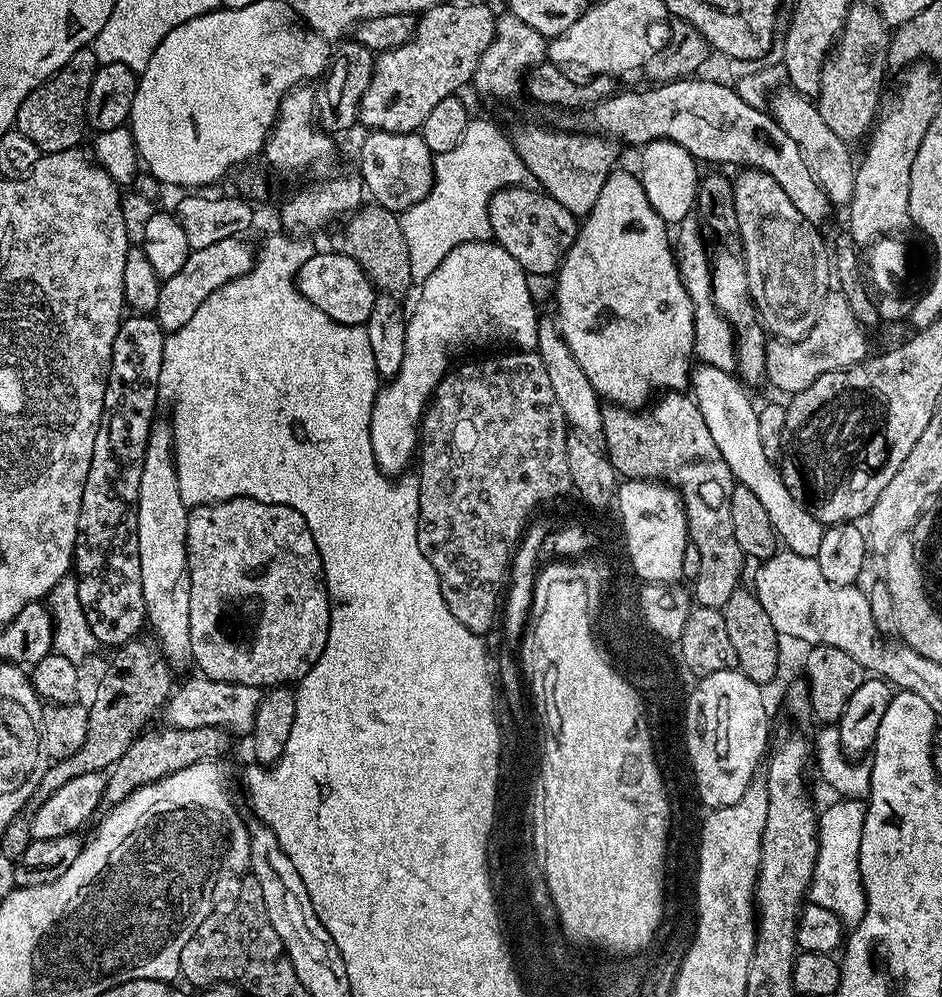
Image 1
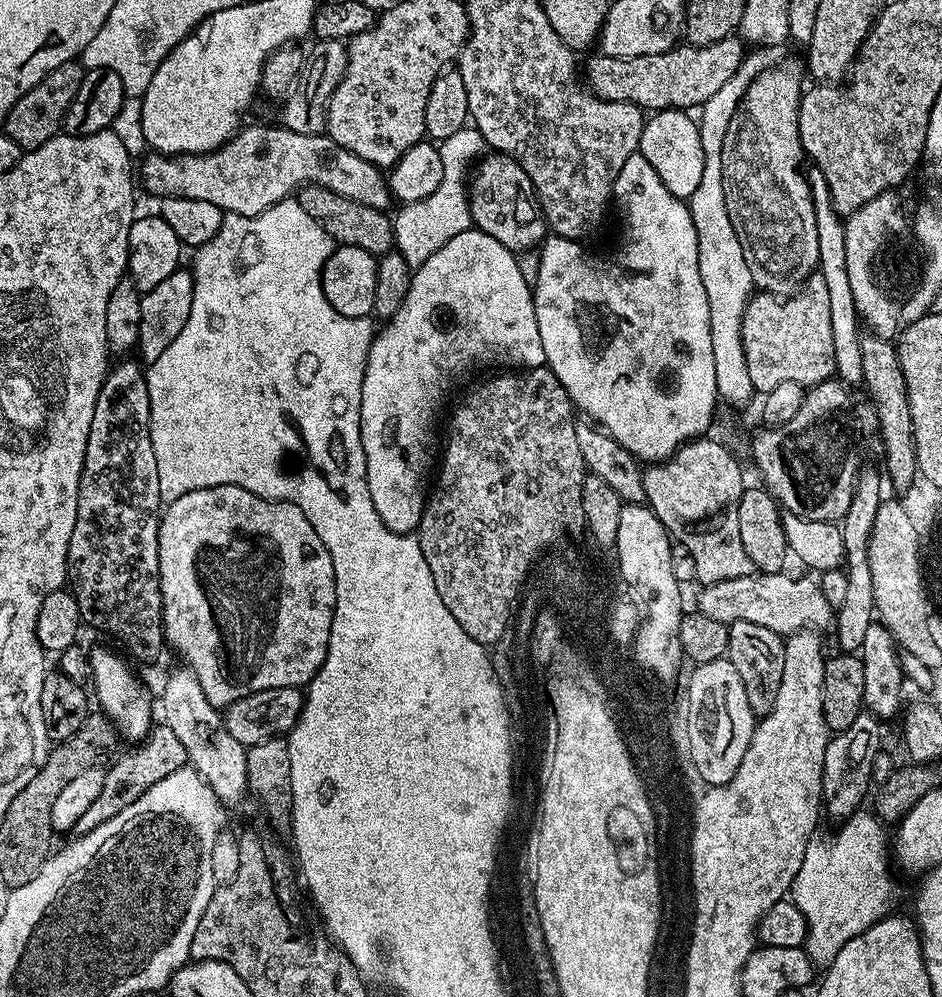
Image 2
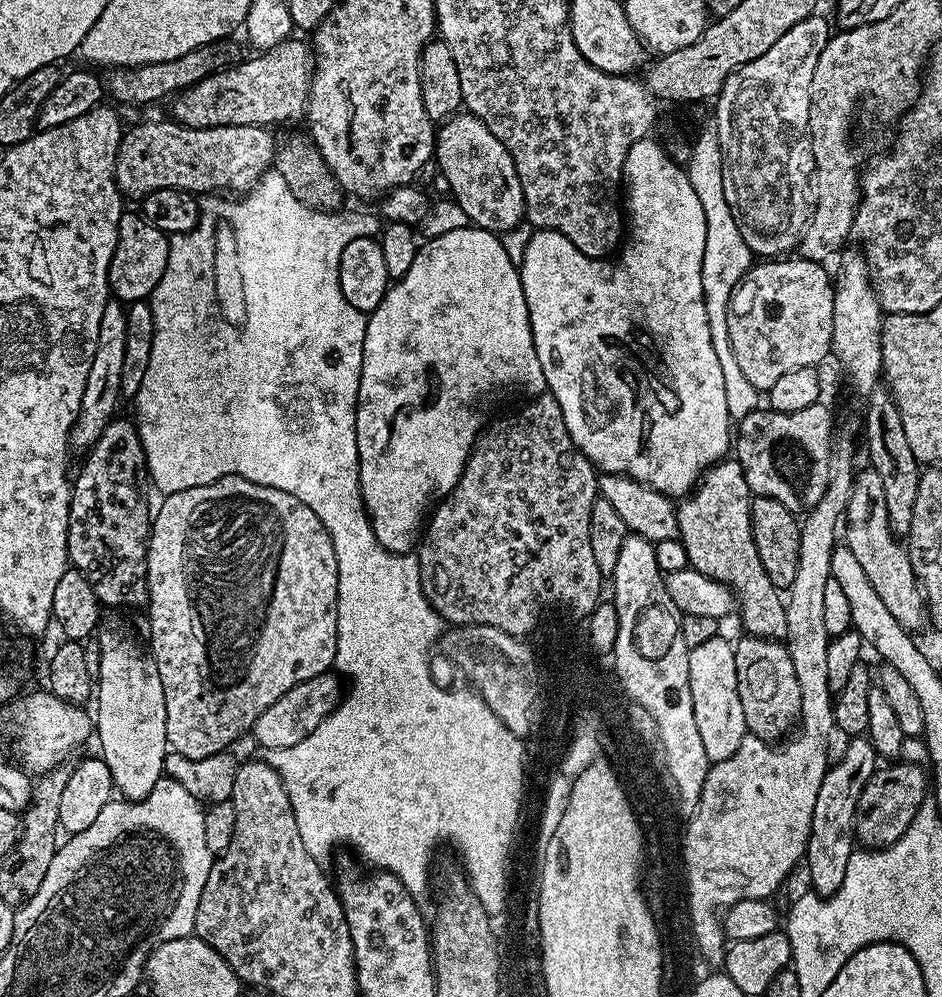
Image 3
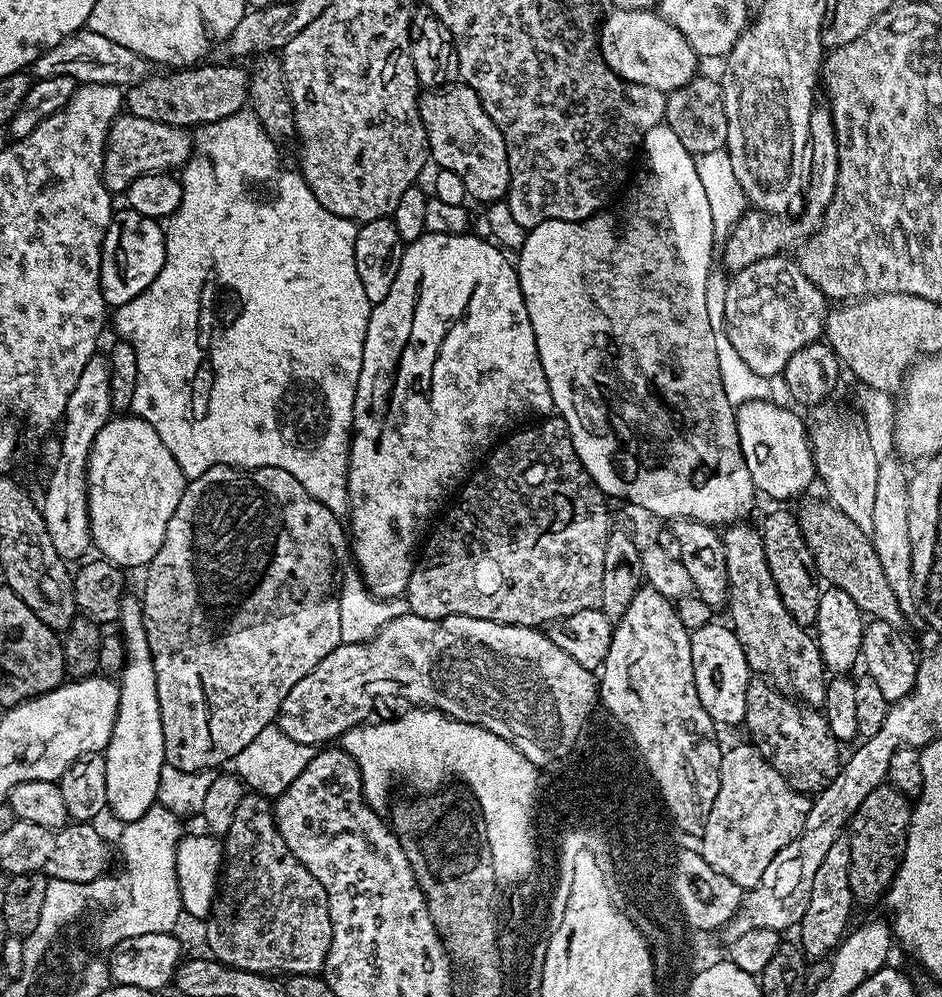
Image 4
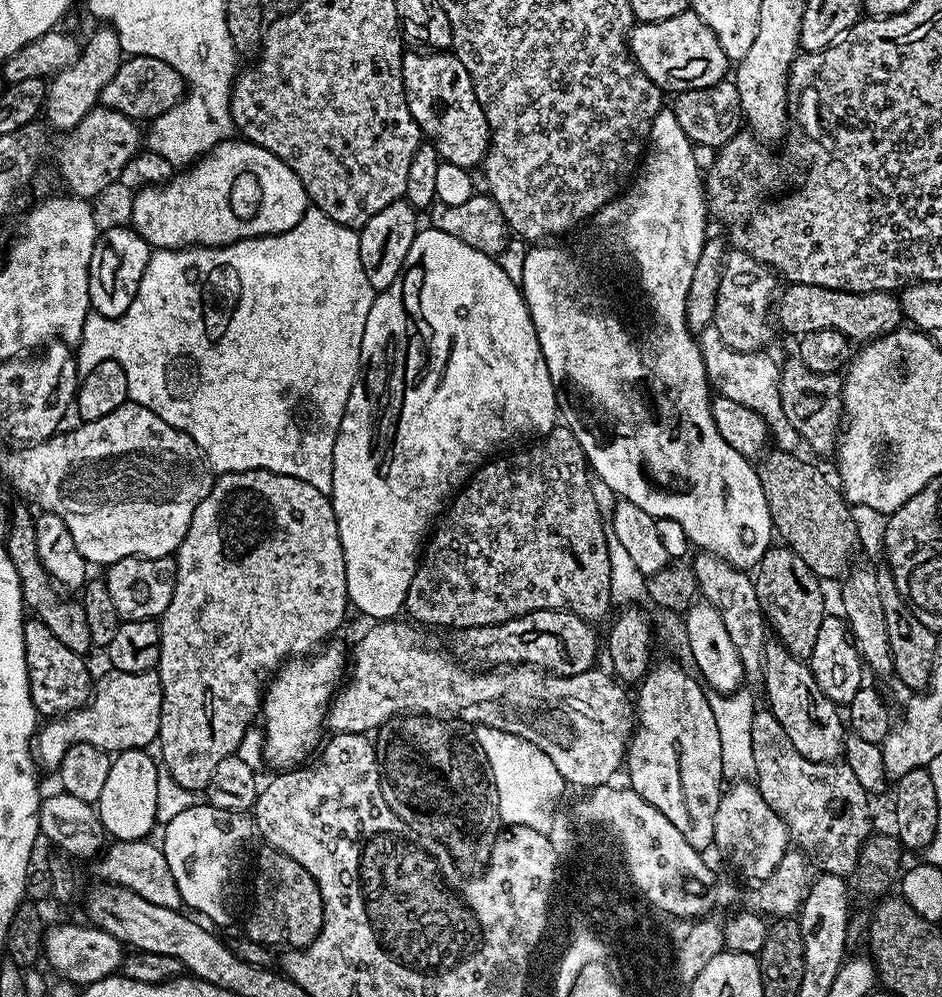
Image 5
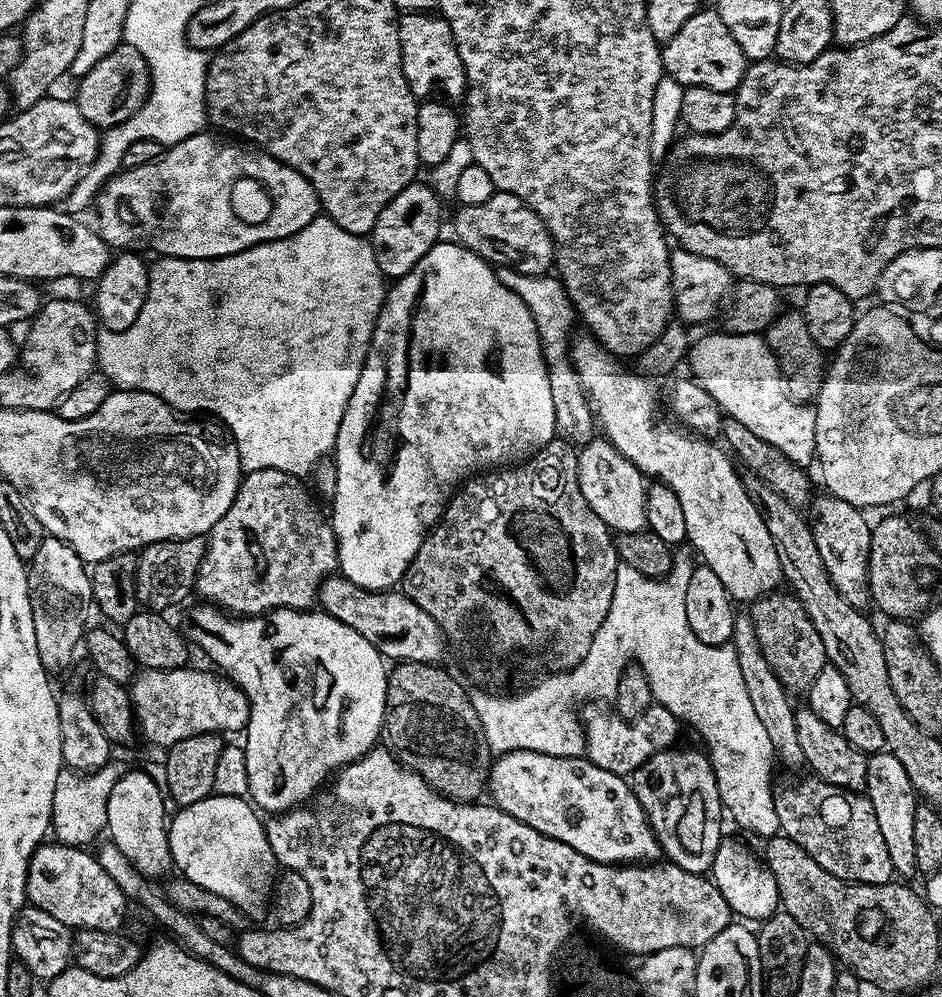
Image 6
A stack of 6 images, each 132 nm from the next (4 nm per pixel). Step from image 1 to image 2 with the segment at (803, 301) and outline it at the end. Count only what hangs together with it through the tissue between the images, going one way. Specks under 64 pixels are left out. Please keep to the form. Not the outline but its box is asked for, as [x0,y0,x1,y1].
[722,66,818,298]

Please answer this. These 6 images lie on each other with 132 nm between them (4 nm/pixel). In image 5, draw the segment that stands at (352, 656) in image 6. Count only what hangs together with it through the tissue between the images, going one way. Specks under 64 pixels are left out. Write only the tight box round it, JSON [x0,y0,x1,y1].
[262,642,348,770]

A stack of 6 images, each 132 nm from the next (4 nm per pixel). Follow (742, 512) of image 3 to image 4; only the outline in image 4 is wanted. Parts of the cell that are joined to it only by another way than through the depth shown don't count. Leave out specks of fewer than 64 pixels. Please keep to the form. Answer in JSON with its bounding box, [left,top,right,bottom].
[722,522,826,706]

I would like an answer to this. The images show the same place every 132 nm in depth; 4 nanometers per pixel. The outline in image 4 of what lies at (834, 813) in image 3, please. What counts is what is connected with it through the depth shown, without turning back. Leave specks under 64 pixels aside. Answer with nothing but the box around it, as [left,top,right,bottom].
[798,838,854,957]

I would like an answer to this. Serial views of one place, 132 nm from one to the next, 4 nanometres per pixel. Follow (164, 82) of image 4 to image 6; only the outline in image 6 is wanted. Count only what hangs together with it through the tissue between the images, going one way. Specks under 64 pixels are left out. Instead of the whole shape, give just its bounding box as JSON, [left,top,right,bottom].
[74,42,152,130]

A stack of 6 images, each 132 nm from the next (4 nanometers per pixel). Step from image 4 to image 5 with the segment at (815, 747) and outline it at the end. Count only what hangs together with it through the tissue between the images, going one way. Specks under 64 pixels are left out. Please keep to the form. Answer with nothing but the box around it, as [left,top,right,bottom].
[750,710,873,877]

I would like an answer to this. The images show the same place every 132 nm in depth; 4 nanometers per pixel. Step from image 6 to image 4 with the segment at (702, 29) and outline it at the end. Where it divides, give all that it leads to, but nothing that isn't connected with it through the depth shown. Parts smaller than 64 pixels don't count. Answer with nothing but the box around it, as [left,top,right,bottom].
[598,8,698,94]

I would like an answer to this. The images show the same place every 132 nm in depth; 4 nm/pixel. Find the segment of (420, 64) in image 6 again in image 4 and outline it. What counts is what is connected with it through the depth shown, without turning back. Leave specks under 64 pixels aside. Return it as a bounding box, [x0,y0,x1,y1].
[420,82,510,206]

